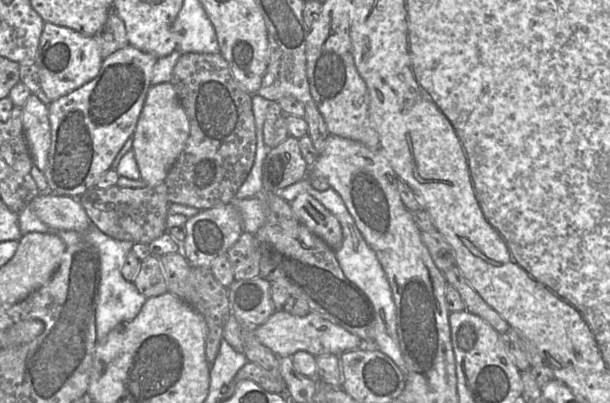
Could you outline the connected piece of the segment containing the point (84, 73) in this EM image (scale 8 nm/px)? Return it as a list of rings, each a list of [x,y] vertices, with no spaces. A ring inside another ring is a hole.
[[[45,23],[34,63],[38,67],[41,90],[51,101],[65,96],[94,79],[103,56],[94,37],[67,27]]]

